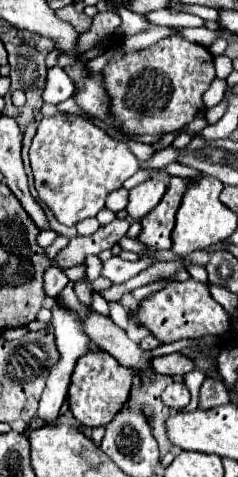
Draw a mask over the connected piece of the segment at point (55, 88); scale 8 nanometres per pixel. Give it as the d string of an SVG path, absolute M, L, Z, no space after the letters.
M52 68L48 70L48 80L46 80L46 88L42 94L42 100L48 104L60 104L64 100L68 100L74 92L74 82L72 78L62 70L62 68Z

